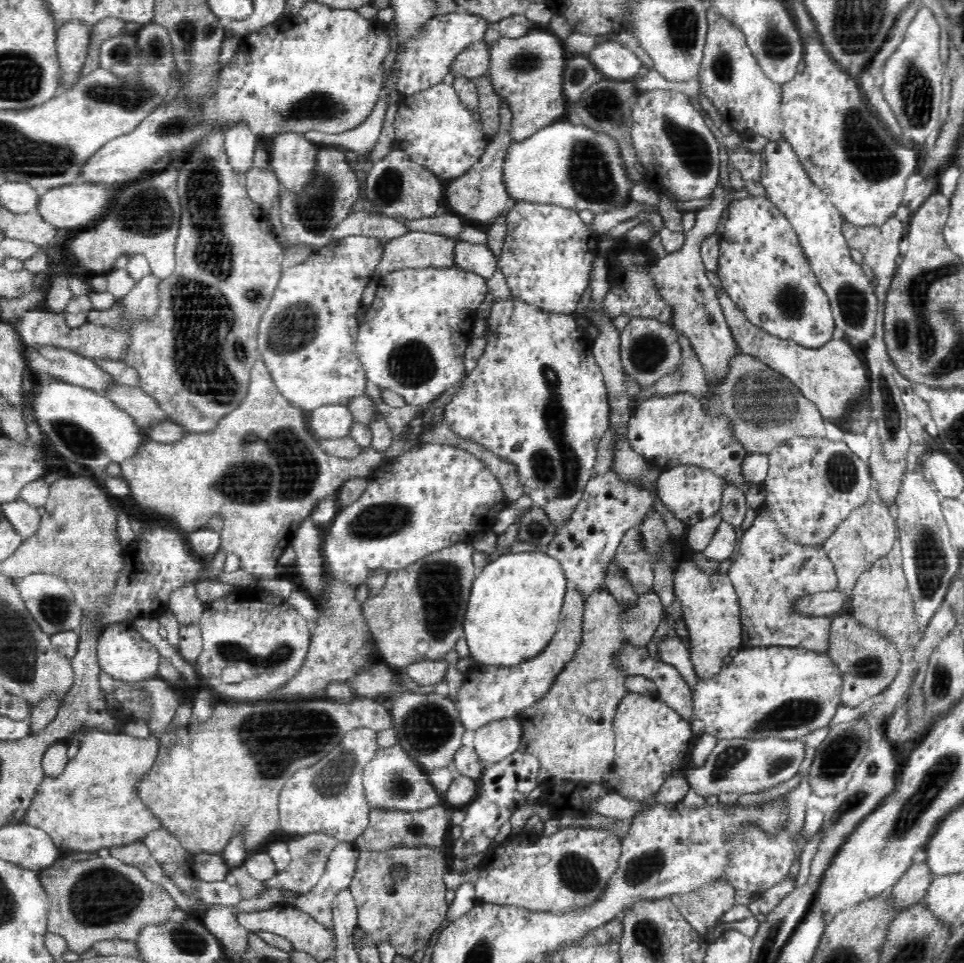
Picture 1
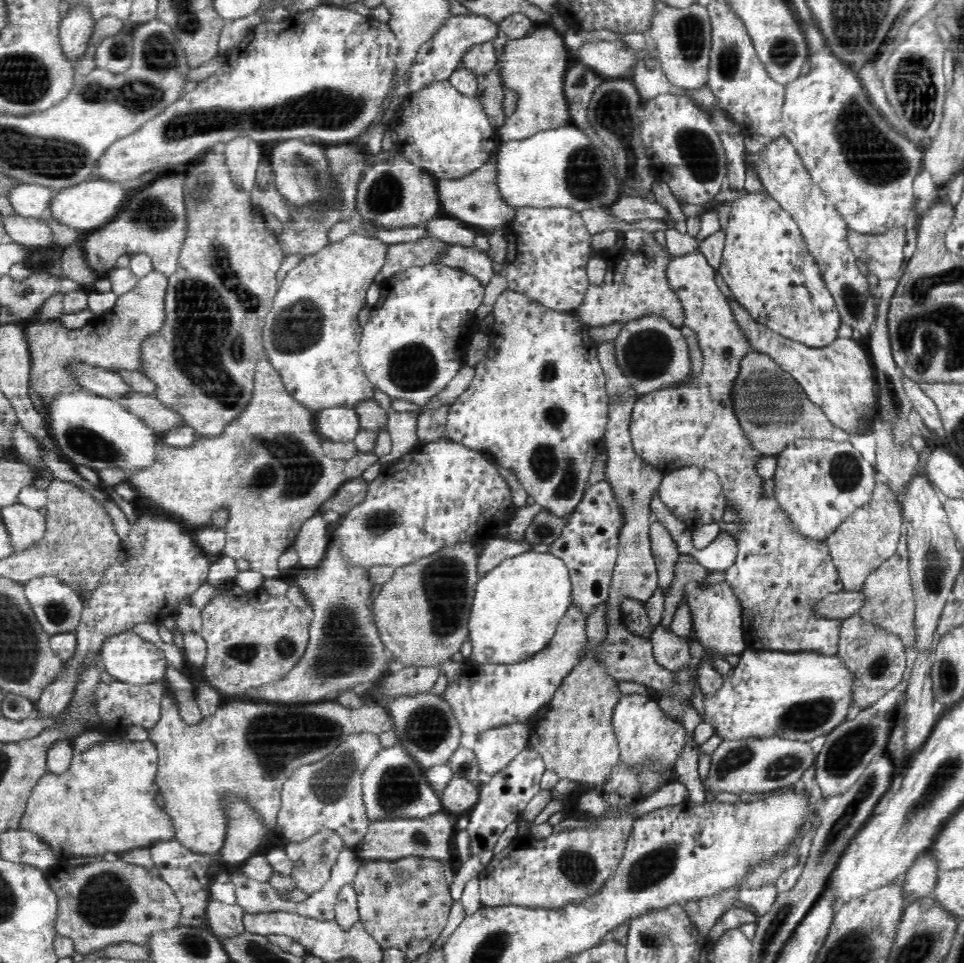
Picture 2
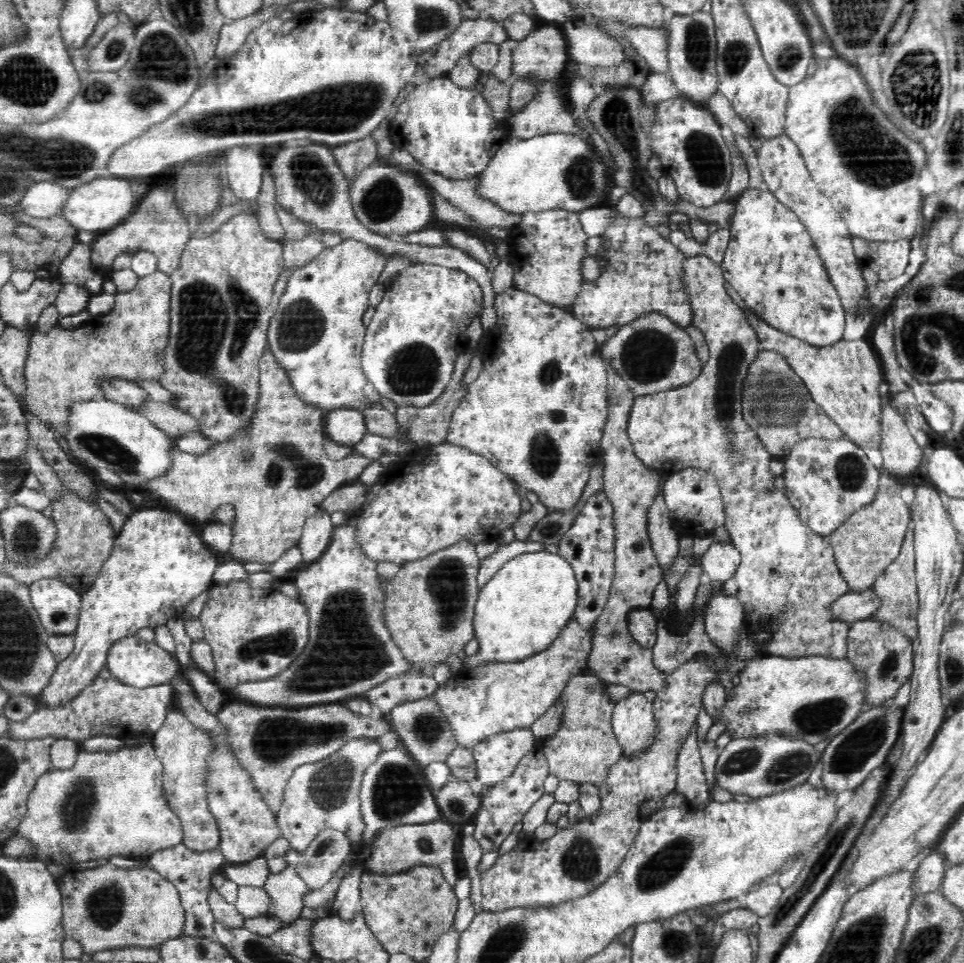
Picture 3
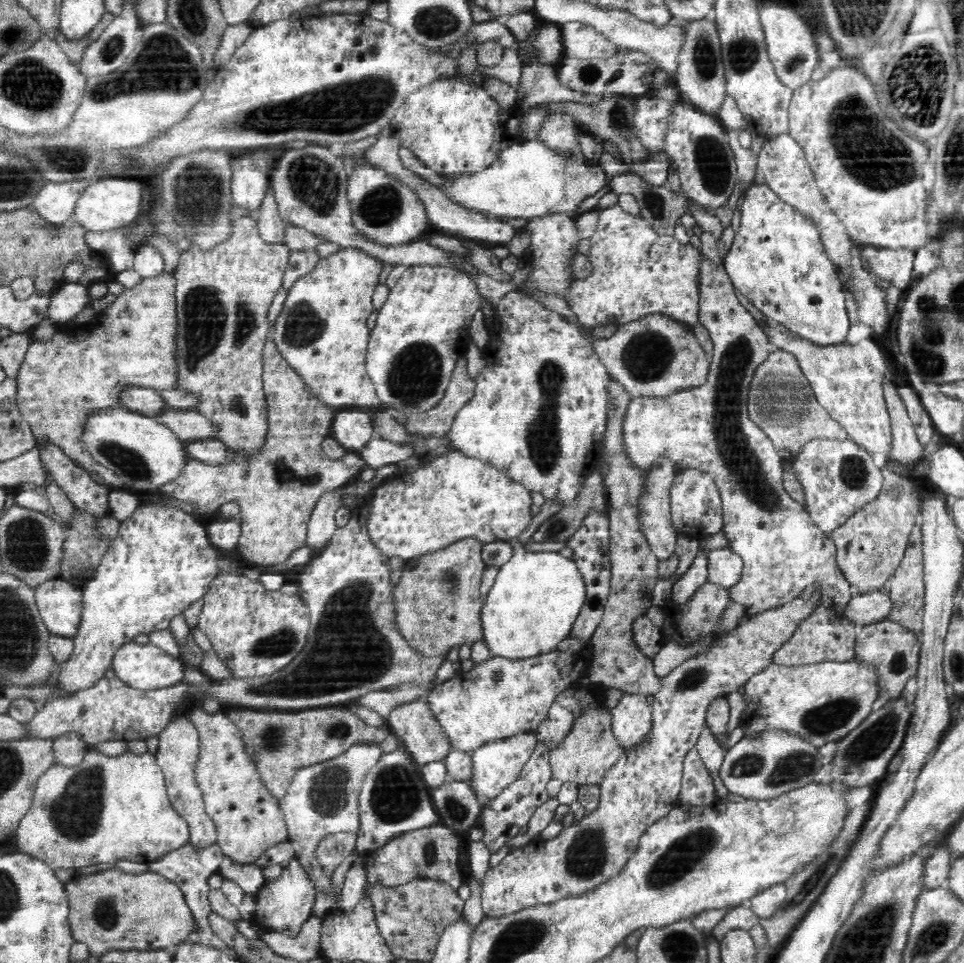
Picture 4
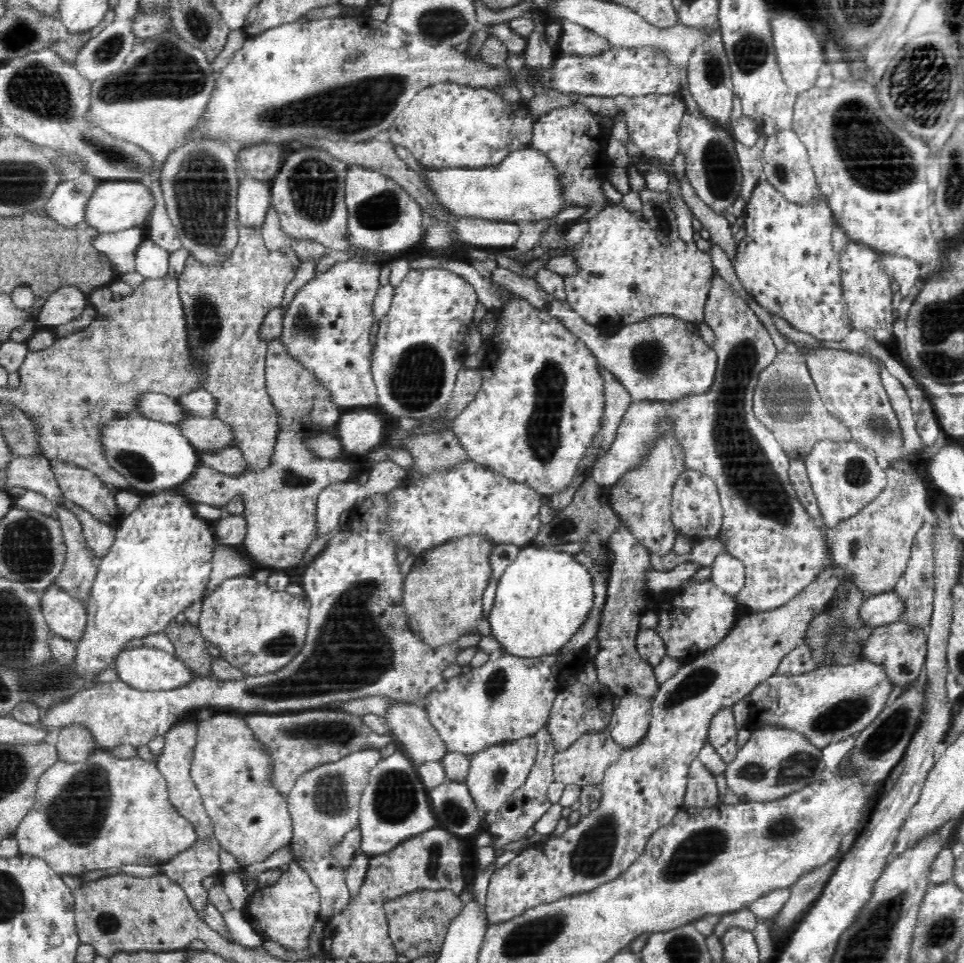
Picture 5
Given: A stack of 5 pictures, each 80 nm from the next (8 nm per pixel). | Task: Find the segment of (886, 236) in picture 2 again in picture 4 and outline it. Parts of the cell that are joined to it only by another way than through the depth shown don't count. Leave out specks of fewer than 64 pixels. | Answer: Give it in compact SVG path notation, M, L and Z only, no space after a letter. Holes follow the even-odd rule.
M858 245L861 253L865 254L869 267L878 274L882 280L889 281L893 286L905 292L912 282L912 268L914 264L914 251L910 249L878 248L872 245Z

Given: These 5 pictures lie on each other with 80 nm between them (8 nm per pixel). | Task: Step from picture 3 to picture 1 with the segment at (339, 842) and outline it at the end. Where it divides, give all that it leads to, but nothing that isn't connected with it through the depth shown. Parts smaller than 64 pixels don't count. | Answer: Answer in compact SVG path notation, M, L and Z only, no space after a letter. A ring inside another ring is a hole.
M326 832L307 834L304 838L289 841L292 860L288 868L263 883L268 889L284 887L302 895L310 892L324 874L328 857L337 842Z

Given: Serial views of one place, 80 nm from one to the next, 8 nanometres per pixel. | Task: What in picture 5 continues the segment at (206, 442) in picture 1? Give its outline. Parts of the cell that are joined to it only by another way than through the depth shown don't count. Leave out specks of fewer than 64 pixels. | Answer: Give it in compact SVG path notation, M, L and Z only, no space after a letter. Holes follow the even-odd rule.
M279 339L268 342L265 372L267 389L277 411L280 411L280 432L274 443L272 466L266 470L250 471L247 468L239 476L231 476L201 462L192 480L170 489L182 491L186 497L208 506L223 507L233 498L244 498L242 515L248 521L248 529L241 545L261 567L283 571L302 565L304 551L317 538L318 495L330 484L350 478L352 466L356 464L317 457L306 447L304 440L334 427L343 410L334 402L332 391L317 378L317 374L290 355L288 345Z

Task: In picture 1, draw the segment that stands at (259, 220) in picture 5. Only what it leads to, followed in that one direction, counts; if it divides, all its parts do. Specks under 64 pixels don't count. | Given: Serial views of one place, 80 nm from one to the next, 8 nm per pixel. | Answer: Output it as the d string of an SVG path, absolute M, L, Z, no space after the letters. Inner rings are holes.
M244 123L230 129L224 138L228 163L233 171L238 171L245 176L248 168L254 166L257 138Z

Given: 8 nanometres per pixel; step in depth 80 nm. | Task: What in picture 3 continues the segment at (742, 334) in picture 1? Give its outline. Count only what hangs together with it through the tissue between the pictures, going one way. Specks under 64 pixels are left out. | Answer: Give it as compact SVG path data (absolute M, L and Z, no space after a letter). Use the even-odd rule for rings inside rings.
M745 311L745 314L760 337L761 350L780 351L785 355L794 372L805 382L813 401L841 428L844 436L856 444L865 442L880 449L883 402L880 400L881 396L878 396L878 391L884 381L885 368L882 362L878 362L872 346L862 340L846 339L833 345L812 346L809 342L770 326L754 313L748 314L748 311Z

